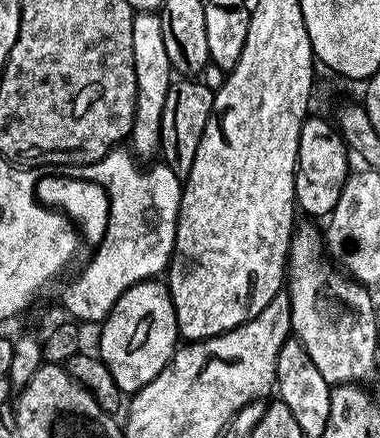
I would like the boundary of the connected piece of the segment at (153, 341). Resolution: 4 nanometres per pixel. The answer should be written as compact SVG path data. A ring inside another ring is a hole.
M161 280L140 282L123 292L115 300L115 308L100 323L101 351L99 357L110 370L122 395L132 396L143 389L168 362L178 349L179 335L175 320L175 304L169 295L168 285Z

